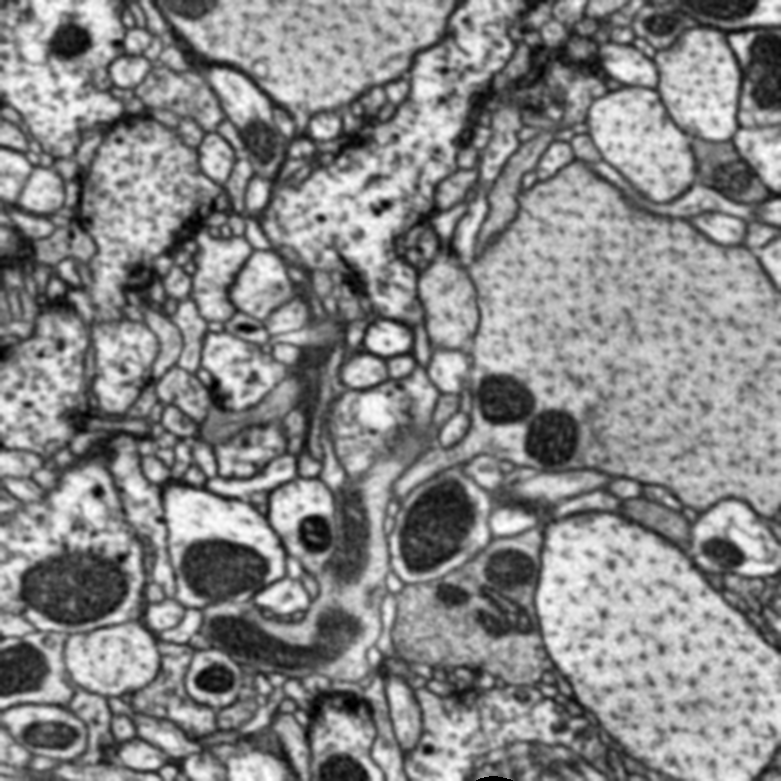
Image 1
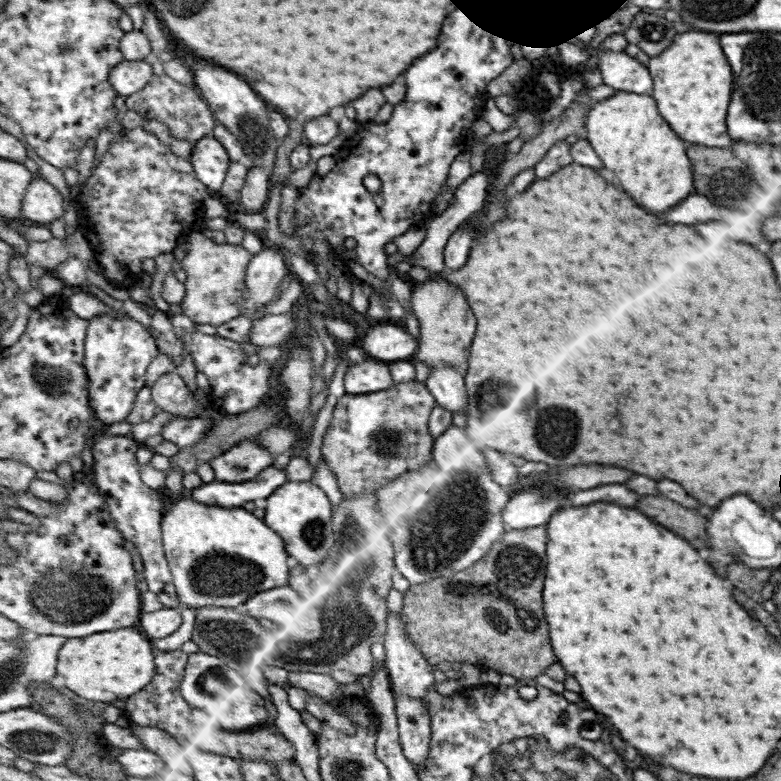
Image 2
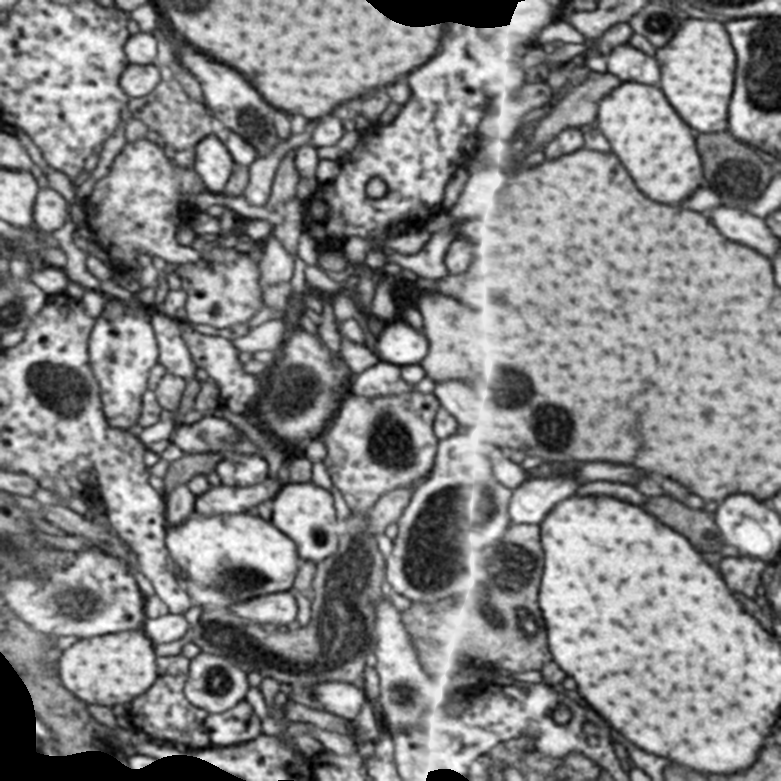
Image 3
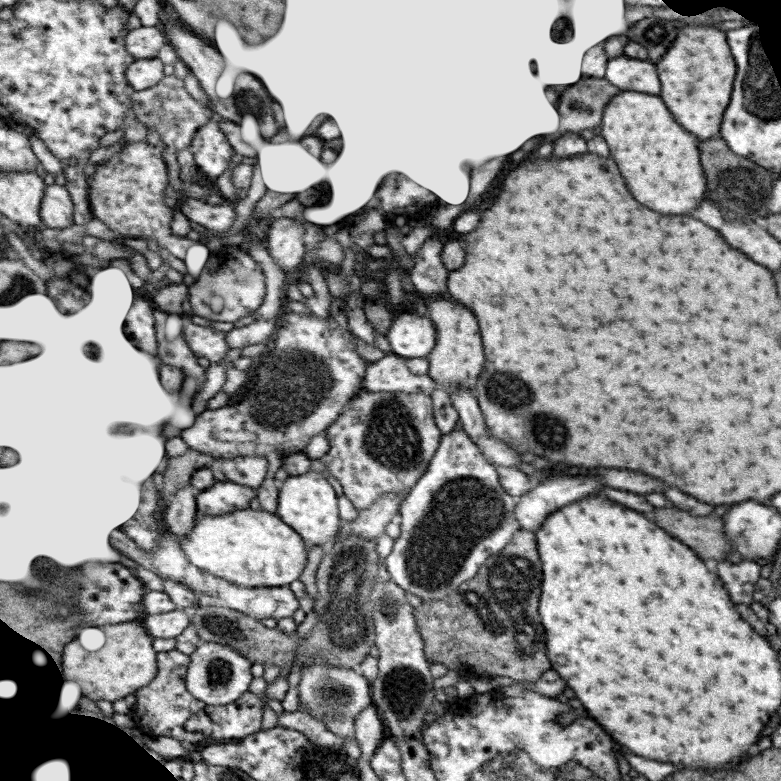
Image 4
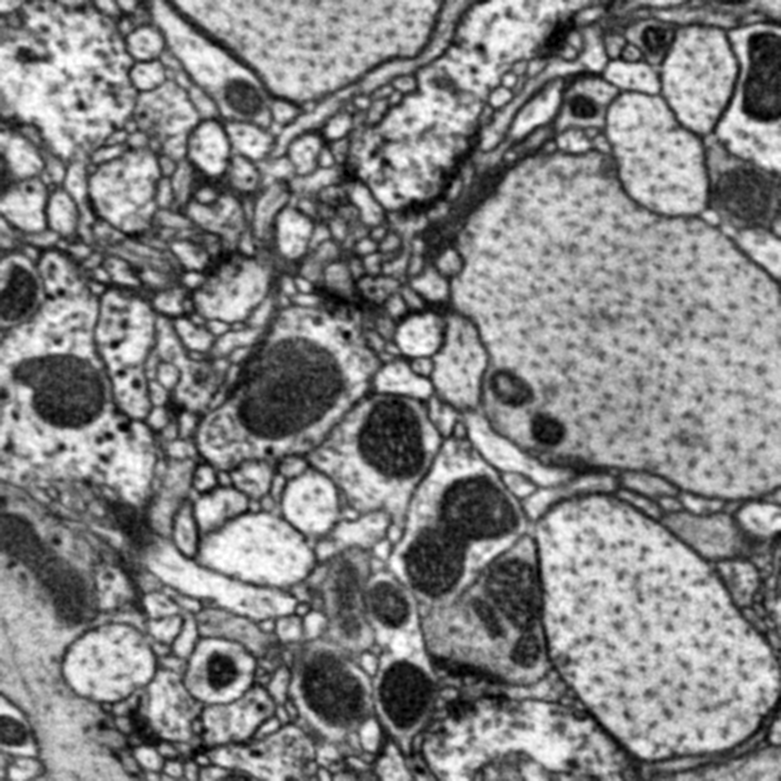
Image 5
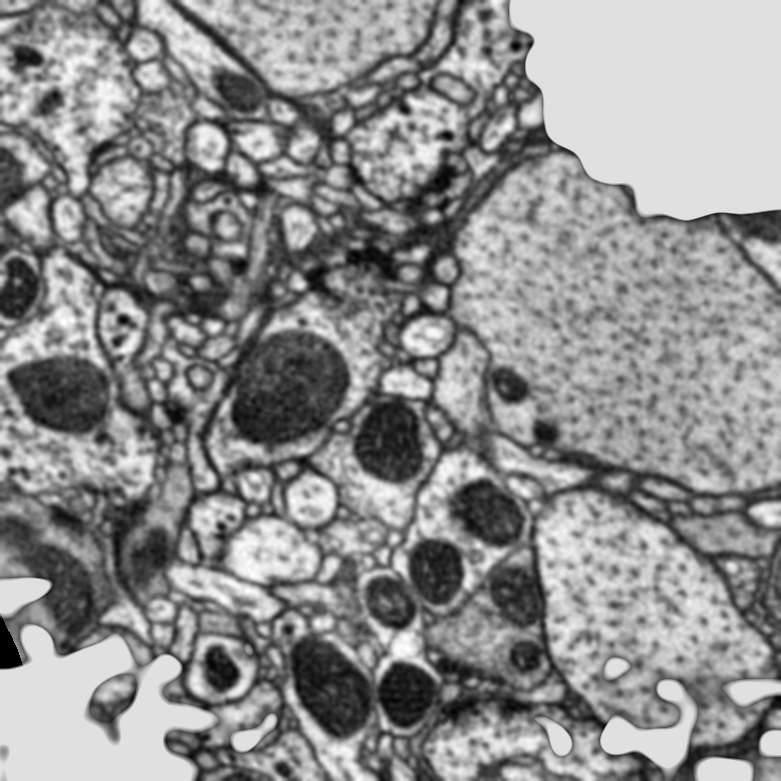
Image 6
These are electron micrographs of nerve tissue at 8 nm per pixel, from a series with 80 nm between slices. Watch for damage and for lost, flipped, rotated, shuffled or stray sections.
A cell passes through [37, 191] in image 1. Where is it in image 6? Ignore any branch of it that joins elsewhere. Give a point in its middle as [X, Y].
[70, 218]

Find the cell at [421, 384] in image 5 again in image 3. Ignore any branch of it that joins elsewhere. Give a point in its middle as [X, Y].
[385, 380]

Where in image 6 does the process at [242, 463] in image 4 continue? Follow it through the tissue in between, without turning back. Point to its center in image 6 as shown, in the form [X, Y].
[255, 484]

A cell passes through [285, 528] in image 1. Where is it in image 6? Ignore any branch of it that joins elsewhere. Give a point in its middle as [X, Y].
[312, 501]

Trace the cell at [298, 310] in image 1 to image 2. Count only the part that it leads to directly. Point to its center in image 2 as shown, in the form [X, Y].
[274, 330]

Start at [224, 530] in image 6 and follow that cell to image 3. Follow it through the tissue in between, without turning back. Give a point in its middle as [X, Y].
[223, 501]

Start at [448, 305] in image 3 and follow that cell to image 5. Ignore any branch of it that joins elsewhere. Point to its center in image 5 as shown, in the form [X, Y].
[460, 367]

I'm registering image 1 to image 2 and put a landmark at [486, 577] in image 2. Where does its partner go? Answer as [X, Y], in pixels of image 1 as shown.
[481, 582]

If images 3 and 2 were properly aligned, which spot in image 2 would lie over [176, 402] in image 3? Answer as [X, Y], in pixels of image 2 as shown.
[172, 399]

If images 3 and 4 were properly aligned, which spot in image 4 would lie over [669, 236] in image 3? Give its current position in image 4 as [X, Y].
[668, 244]

